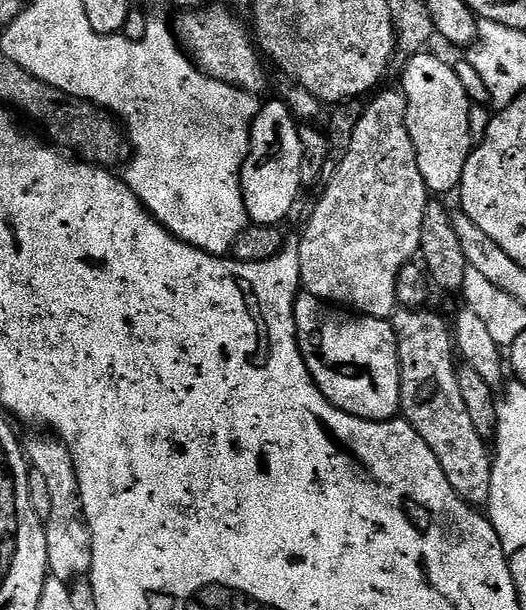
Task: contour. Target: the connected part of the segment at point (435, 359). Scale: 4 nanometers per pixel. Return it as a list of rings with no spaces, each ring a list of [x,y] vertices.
[[[430,308],[395,309],[392,325],[398,337],[398,361],[402,364],[401,417],[410,422],[428,448],[436,452],[436,460],[440,460],[440,468],[444,468],[444,476],[448,476],[448,484],[456,488],[458,497],[475,508],[485,507],[490,500],[492,450],[487,439],[476,432],[468,417],[464,396],[460,396],[451,327]]]

